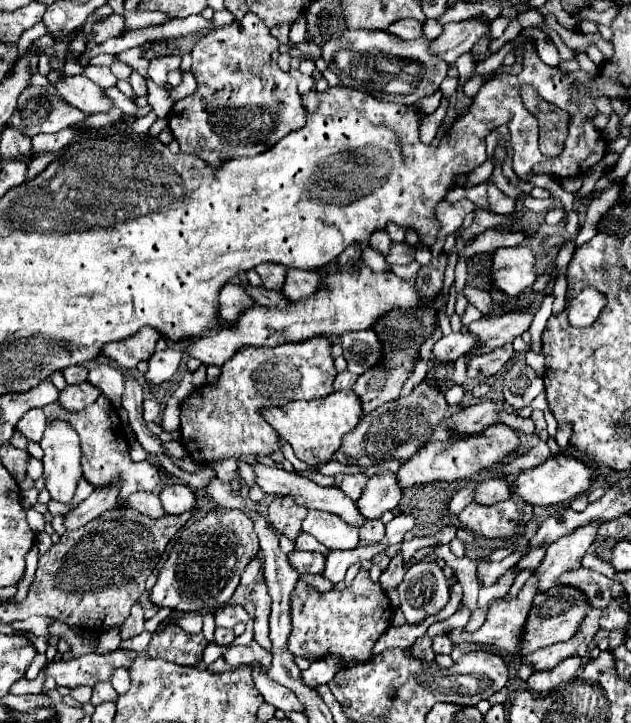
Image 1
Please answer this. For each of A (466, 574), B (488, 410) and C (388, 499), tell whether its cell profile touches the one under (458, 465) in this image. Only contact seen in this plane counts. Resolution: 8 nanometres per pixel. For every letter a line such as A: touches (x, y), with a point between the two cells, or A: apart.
A: apart
B: touches (482, 431)
C: touches (398, 481)

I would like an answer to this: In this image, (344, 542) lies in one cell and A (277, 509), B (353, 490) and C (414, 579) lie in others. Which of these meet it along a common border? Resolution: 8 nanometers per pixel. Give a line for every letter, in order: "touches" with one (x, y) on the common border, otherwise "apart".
A: touches (303, 519)
B: apart
C: apart

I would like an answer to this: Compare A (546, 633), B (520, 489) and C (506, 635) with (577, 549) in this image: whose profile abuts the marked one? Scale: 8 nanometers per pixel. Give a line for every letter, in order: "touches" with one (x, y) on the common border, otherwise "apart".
A: touches (549, 589)
B: apart
C: touches (536, 582)

